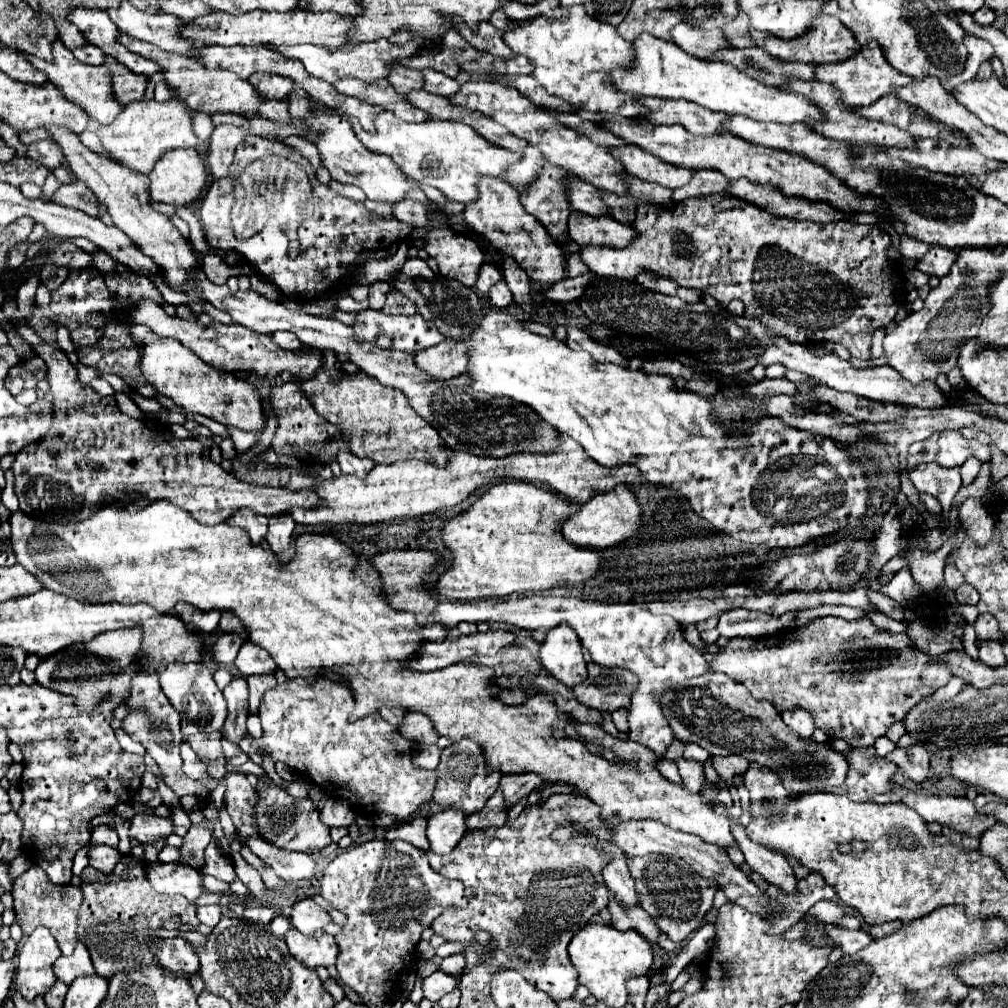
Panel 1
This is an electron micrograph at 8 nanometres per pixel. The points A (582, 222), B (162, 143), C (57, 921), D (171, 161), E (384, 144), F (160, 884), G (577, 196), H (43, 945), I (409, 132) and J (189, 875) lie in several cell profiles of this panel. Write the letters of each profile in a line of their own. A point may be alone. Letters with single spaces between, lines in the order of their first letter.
A
B
C
D
E I
F J
G
H

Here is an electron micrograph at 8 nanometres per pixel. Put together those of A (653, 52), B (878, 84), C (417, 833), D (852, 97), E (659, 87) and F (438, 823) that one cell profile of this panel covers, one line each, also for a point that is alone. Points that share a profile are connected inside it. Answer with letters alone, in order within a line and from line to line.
A E
B D
C
F

